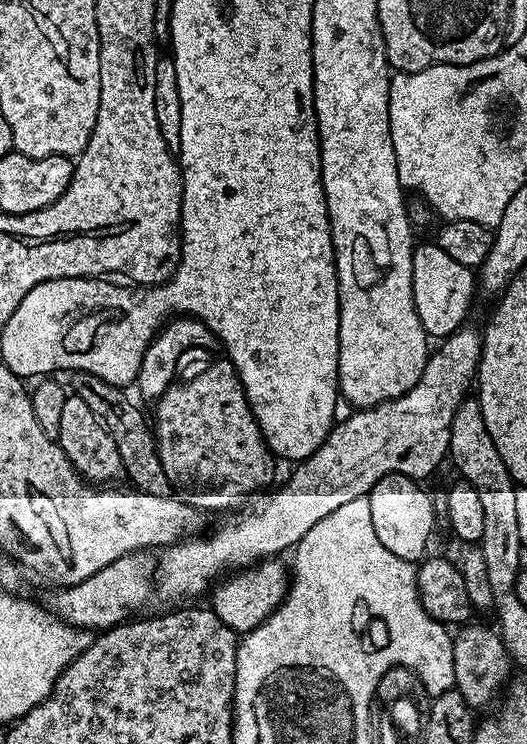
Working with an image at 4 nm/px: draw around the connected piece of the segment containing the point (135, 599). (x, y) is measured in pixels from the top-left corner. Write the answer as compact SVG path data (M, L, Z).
M461 326L452 333L451 336L443 337L439 341L440 349L433 351L428 357L426 366L422 370L422 378L418 378L418 382L411 388L406 394L402 394L396 400L386 400L382 404L375 404L372 408L361 408L353 411L350 418L346 418L346 422L336 424L332 431L328 433L328 437L322 442L322 446L318 446L318 450L314 450L314 454L310 454L310 458L299 461L295 465L296 468L292 472L292 477L289 478L288 484L281 486L277 492L269 491L268 498L257 508L252 509L241 520L236 520L233 524L224 524L217 530L213 536L209 534L201 534L191 538L185 538L179 540L177 544L169 544L168 547L159 549L158 555L160 556L156 560L156 565L152 565L147 560L147 555L133 554L130 556L123 556L114 561L110 566L106 566L102 570L98 570L98 574L94 574L90 578L86 578L82 582L78 582L73 588L60 588L57 591L57 596L53 598L52 604L50 603L51 611L55 612L60 619L65 620L67 624L73 624L75 628L82 628L85 630L107 630L114 628L118 624L123 624L135 617L143 608L156 608L152 610L168 610L173 606L183 605L185 602L192 602L195 596L200 596L204 591L207 593L209 589L213 587L225 574L231 573L233 570L239 570L241 568L247 568L249 564L255 564L265 558L276 558L281 554L279 552L287 553L289 550L295 549L296 543L306 534L306 530L310 530L310 526L314 526L318 522L322 522L322 518L326 518L330 514L334 514L334 510L338 510L338 506L346 506L346 502L354 502L354 498L359 496L367 496L371 492L372 488L379 480L386 478L387 476L408 476L412 480L420 482L423 481L423 476L428 476L436 467L439 466L443 460L449 455L448 447L450 446L450 429L454 422L454 414L459 410L461 404L464 403L466 397L469 395L468 387L473 387L474 381L478 376L478 369L480 367L480 349L482 347L482 336L479 331L476 332L469 326Z

